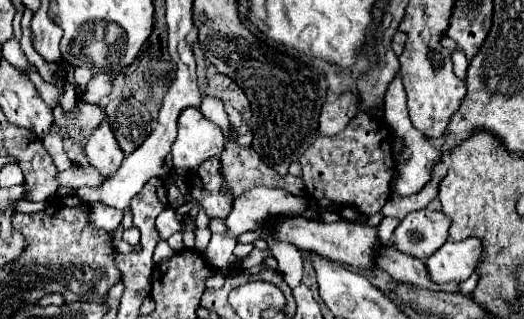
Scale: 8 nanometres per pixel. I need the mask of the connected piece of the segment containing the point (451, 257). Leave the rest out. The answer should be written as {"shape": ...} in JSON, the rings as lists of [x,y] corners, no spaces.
{"shape":[[[468,237],[464,241],[446,241],[432,257],[426,259],[428,265],[428,277],[436,281],[438,285],[450,283],[450,281],[466,281],[480,259],[480,239]]]}

